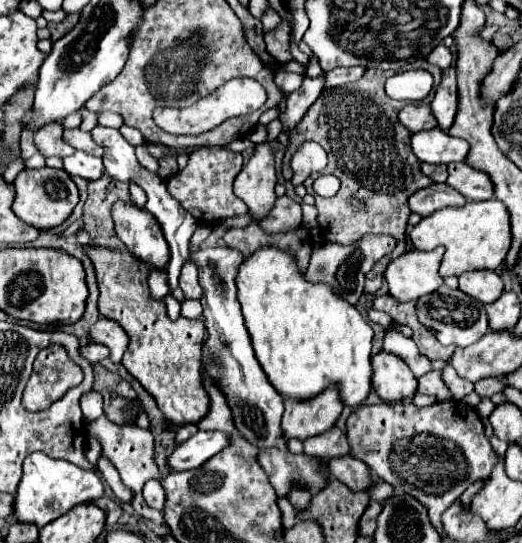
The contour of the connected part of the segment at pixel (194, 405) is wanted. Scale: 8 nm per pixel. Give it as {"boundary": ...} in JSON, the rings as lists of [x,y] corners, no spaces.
{"boundary":[[[86,245],[84,247],[86,255],[90,257],[94,271],[96,271],[96,281],[98,281],[99,298],[98,310],[102,317],[112,317],[130,337],[130,345],[122,357],[122,365],[128,369],[128,373],[140,381],[140,385],[156,399],[160,411],[164,417],[176,425],[184,423],[198,423],[208,409],[208,397],[206,391],[202,389],[202,343],[206,335],[206,327],[202,319],[176,319],[170,321],[166,315],[166,305],[164,301],[152,299],[150,289],[148,289],[148,273],[150,265],[142,263],[128,251],[118,251],[118,249],[106,249],[98,245]]]}

